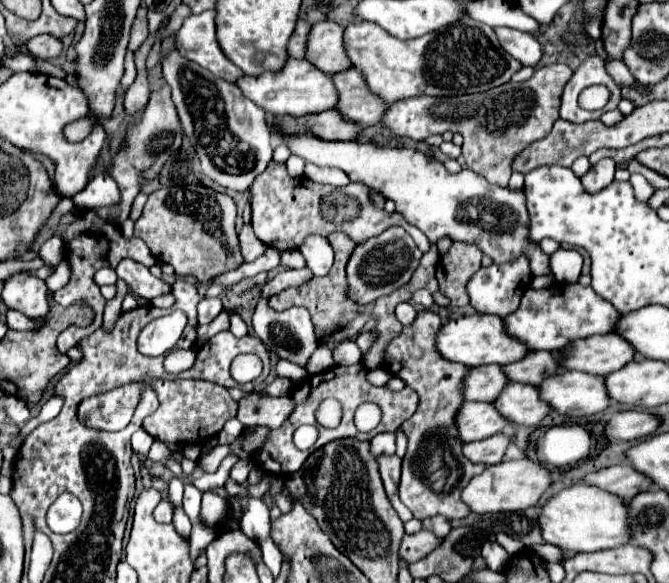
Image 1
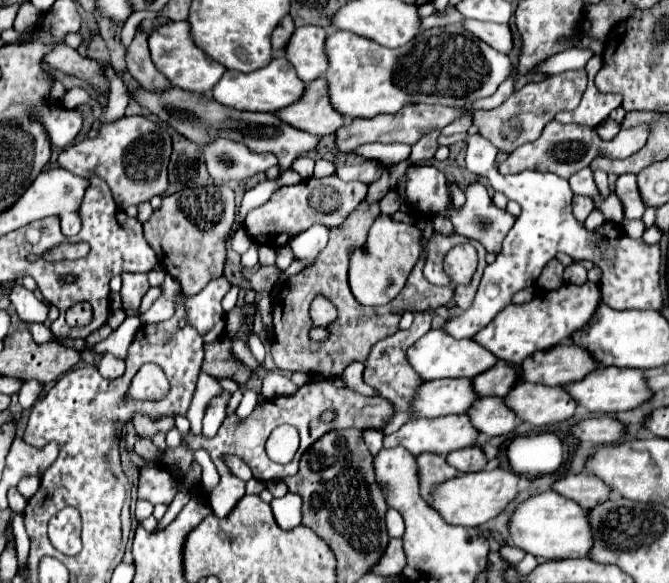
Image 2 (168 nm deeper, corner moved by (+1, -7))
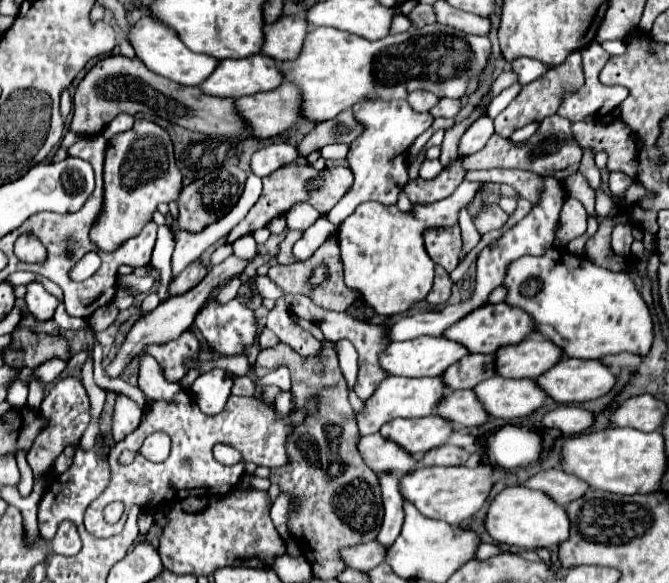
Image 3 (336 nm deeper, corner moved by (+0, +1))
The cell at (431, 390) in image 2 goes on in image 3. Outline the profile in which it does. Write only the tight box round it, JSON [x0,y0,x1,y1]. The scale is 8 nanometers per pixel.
[356,376,446,434]

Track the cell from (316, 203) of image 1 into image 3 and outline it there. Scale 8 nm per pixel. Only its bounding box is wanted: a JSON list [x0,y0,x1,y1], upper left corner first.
[226,164,354,244]

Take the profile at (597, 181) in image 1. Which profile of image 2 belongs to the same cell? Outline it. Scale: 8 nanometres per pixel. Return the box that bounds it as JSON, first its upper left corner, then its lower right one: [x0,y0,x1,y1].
[573,196,593,220]

